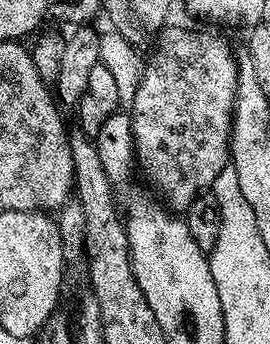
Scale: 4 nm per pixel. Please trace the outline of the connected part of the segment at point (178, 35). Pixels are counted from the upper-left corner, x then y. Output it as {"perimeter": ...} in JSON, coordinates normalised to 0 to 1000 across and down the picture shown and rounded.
{"perimeter":[[[630,84],[581,99],[585,134],[537,180],[489,297],[489,392],[507,488],[570,535],[567,558],[633,610],[685,613],[789,541],[800,509],[852,477],[852,355],[881,262],[881,177],[807,108],[719,84]]]}

